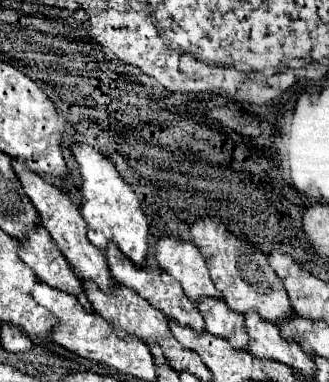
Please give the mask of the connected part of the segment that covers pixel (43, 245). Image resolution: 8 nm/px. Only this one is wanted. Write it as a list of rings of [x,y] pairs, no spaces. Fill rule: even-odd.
[[[39,226],[31,238],[25,242],[21,240],[21,260],[27,262],[27,266],[39,276],[41,282],[45,282],[51,288],[57,288],[61,292],[75,294],[85,310],[93,312],[91,302],[87,300],[85,292],[81,290],[79,276],[71,270],[65,256],[59,252],[57,244],[51,240],[51,234]]]

